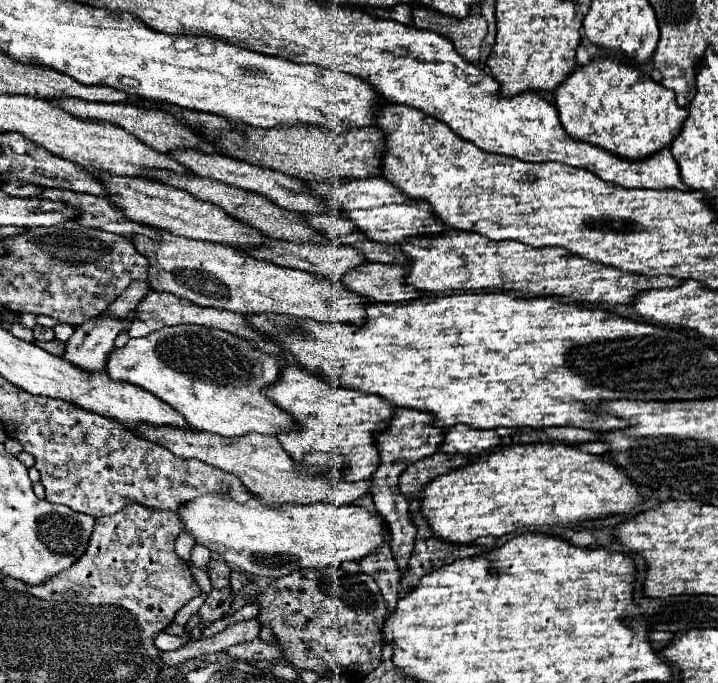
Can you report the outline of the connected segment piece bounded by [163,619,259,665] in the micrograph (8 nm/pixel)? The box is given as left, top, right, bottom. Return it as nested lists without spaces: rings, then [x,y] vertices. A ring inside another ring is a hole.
[[[249,619],[249,621],[241,621],[235,623],[231,627],[227,627],[225,631],[213,635],[213,637],[205,637],[201,641],[191,641],[189,645],[177,649],[177,651],[169,651],[163,655],[163,665],[177,665],[183,663],[191,657],[197,655],[207,655],[207,653],[219,653],[231,645],[237,643],[247,643],[253,641],[259,635],[259,621],[257,619]]]

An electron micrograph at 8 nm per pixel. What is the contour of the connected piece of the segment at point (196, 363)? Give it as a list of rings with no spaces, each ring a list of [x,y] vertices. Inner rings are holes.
[[[173,325],[173,327],[163,327],[147,337],[137,337],[129,339],[125,347],[115,347],[109,357],[107,357],[107,375],[113,381],[123,381],[137,385],[149,393],[153,393],[157,399],[169,403],[175,411],[179,411],[187,425],[199,431],[209,431],[217,433],[223,437],[237,437],[245,433],[263,433],[263,435],[275,435],[279,431],[289,431],[295,427],[293,419],[275,407],[263,393],[261,389],[267,383],[273,383],[279,377],[281,365],[279,359],[263,353],[257,345],[243,337],[235,337],[233,333],[221,331],[221,329],[209,329],[201,325]]]

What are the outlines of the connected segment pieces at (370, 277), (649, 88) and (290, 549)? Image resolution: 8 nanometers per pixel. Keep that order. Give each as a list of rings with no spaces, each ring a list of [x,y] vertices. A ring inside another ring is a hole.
[[[363,263],[343,275],[341,281],[349,291],[369,297],[371,301],[399,303],[419,297],[419,291],[415,287],[403,283],[403,275],[405,269],[401,265]]]
[[[593,59],[587,67],[577,67],[573,75],[555,89],[555,107],[559,111],[559,121],[571,139],[587,141],[627,161],[641,161],[667,149],[679,135],[687,117],[687,111],[675,103],[673,91],[643,75],[635,65],[617,59]]]
[[[203,495],[195,501],[183,503],[177,509],[179,519],[183,521],[183,531],[193,535],[195,543],[207,547],[213,555],[223,559],[227,565],[237,565],[247,573],[279,579],[291,571],[305,567],[337,567],[343,561],[359,561],[363,555],[375,551],[383,543],[387,525],[379,515],[371,515],[355,505],[331,505],[331,503],[313,503],[313,505],[281,505],[269,507],[261,503],[259,497],[251,497],[247,503],[237,503],[229,495]]]

